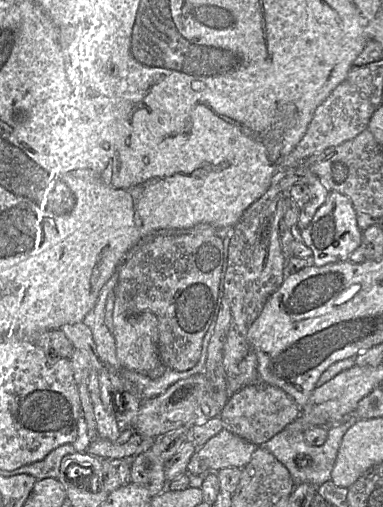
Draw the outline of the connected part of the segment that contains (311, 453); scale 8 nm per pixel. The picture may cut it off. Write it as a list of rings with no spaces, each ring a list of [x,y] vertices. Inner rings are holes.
[[[351,415],[345,419],[341,425],[324,426],[329,427],[330,429],[326,442],[321,446],[309,445],[304,439],[303,432],[289,430],[287,426],[284,430],[279,432],[260,447],[273,454],[274,457],[290,471],[296,485],[300,483],[311,483],[318,488],[325,482],[331,480],[332,470],[342,439],[347,430],[354,425],[356,419],[357,418]]]

